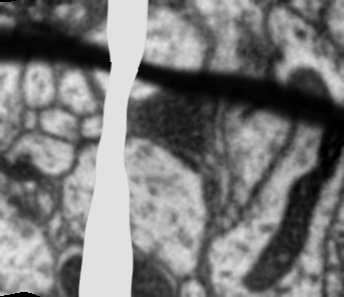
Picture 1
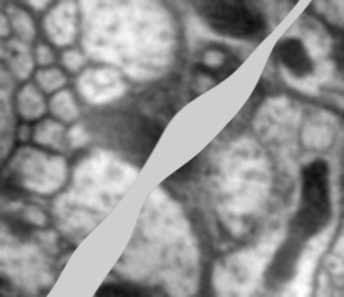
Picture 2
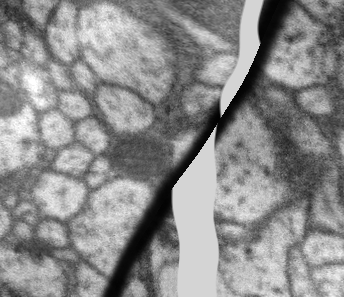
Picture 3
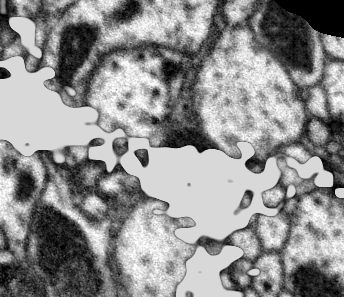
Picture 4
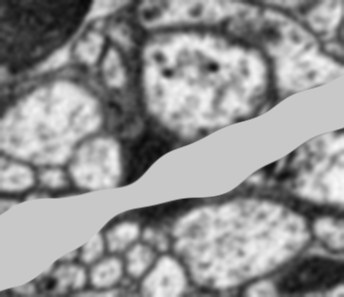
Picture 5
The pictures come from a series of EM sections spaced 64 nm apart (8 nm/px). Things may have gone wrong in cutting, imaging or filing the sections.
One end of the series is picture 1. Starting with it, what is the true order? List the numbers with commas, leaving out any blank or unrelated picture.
1, 2, 4, 5, 3

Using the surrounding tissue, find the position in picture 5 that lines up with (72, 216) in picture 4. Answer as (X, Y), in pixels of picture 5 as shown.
(84, 24)

